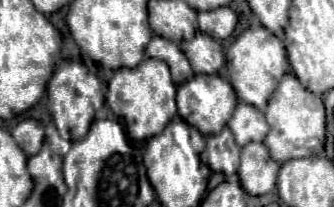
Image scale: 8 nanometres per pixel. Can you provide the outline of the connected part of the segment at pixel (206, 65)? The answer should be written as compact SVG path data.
M196 32L196 36L190 40L184 40L180 48L190 60L192 70L196 74L216 74L224 64L222 46L208 34Z

